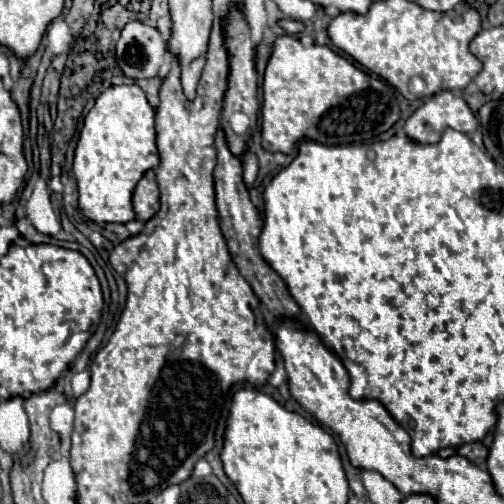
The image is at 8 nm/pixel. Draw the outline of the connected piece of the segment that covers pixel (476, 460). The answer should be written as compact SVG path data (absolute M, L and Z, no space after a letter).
M471 442L471 444L463 444L457 448L457 452L465 458L469 458L473 464L477 464L479 468L485 468L485 462L487 462L487 454L489 450L481 444L481 442Z

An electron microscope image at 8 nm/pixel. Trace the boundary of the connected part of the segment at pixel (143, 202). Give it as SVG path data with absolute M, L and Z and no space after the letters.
M149 170L139 180L133 192L133 210L139 222L147 222L151 216L159 212L159 188L155 182L155 172Z

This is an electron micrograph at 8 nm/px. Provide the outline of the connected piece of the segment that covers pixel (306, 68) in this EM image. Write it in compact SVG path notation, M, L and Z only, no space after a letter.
M295 36L275 40L261 108L261 146L267 152L291 154L303 138L321 144L373 144L401 118L395 88L357 68L327 46L303 46Z

